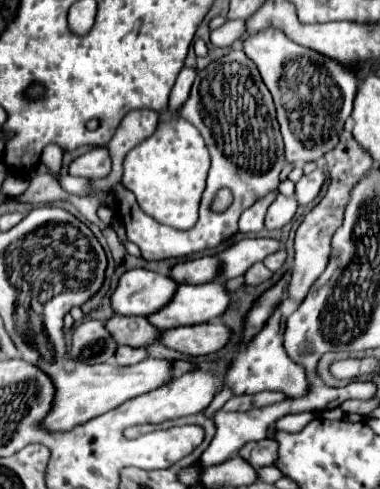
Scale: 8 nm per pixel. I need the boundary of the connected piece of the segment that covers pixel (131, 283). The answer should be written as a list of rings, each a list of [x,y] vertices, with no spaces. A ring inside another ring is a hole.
[[[131,269],[121,275],[111,297],[111,305],[119,315],[153,315],[163,309],[175,295],[177,281],[157,271]]]

